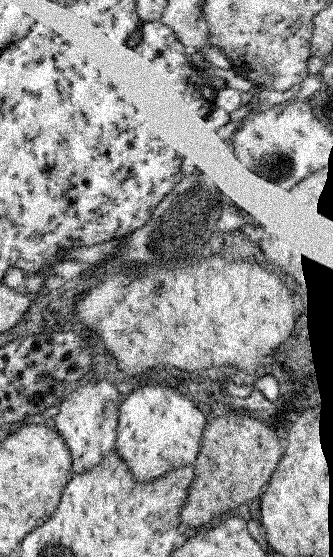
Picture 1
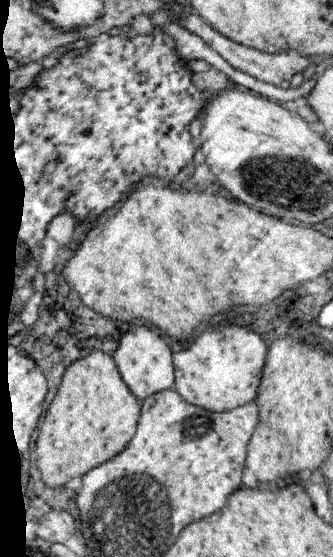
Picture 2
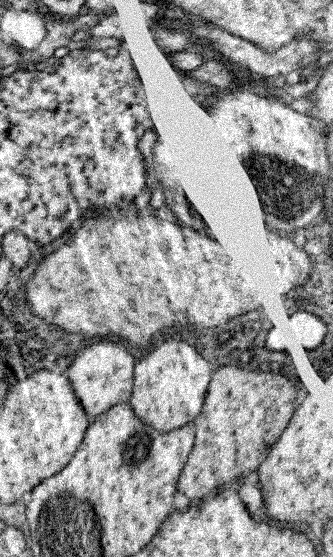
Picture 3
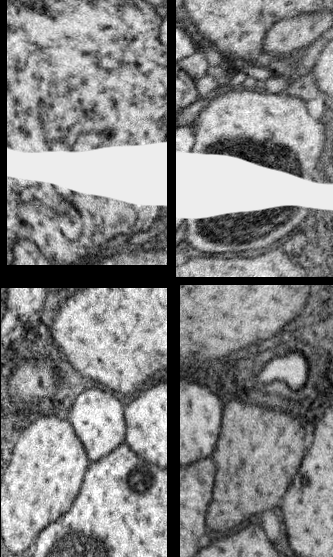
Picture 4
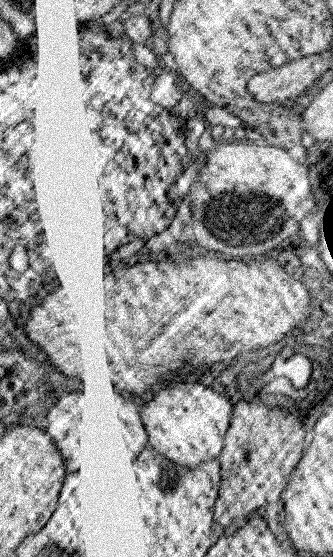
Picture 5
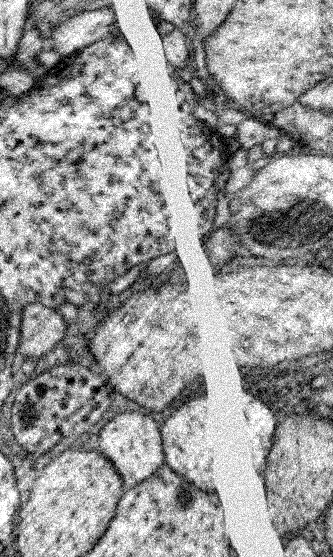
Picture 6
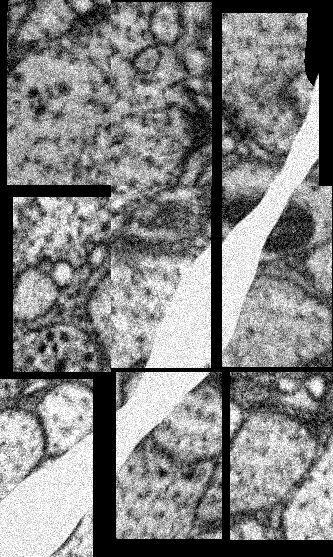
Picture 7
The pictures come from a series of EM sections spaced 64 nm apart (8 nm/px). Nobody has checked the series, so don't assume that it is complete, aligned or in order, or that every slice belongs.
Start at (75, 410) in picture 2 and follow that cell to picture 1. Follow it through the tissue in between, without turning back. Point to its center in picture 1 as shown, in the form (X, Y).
(29, 472)

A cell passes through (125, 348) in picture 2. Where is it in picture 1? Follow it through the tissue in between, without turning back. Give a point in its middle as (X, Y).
(88, 417)

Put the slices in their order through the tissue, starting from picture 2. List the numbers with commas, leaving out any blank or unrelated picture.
2, 3, 4, 5, 6, 7, 1

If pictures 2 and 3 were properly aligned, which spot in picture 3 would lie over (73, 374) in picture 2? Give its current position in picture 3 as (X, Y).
(16, 387)

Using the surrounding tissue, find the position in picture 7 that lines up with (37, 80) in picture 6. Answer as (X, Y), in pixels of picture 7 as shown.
(73, 25)

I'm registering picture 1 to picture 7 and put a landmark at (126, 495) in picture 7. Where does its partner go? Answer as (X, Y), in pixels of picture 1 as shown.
(86, 507)

